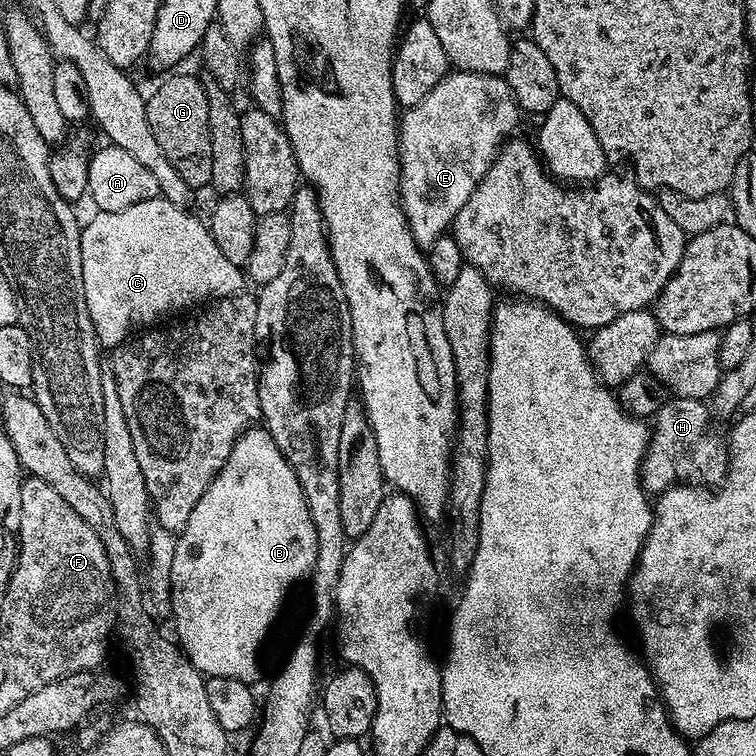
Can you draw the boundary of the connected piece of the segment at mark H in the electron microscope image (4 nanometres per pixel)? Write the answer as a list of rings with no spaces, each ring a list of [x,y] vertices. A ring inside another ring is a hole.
[[[669,397],[652,420],[647,454],[640,467],[640,484],[649,496],[657,496],[672,487],[677,480],[683,483],[712,486],[727,475],[728,454],[723,437],[708,431],[712,419],[709,405],[702,400]]]

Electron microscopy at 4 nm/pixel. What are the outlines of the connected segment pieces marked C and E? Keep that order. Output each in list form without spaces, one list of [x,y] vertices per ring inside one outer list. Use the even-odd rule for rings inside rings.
[[[157,198],[138,202],[138,206],[126,206],[126,210],[117,212],[97,211],[96,217],[81,227],[82,286],[86,294],[86,310],[90,310],[90,322],[101,349],[117,348],[133,335],[134,330],[155,325],[159,321],[156,319],[167,312],[176,312],[191,304],[204,306],[213,300],[238,296],[245,291],[245,273],[234,266],[234,262],[229,262],[222,255],[222,250],[218,250],[218,242],[214,242],[207,223],[191,216],[188,211],[187,207]]]
[[[449,71],[422,98],[422,102],[411,105],[408,112],[399,117],[400,130],[400,205],[406,214],[410,235],[421,250],[432,247],[438,238],[445,235],[452,227],[452,219],[466,206],[466,198],[474,194],[478,182],[486,170],[496,160],[496,153],[513,135],[516,119],[522,116],[516,106],[516,99],[504,76],[491,76],[477,72]]]

